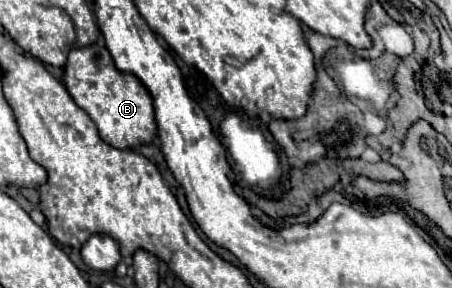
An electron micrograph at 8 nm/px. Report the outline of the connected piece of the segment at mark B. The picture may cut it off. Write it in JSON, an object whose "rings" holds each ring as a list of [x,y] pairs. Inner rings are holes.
{"rings":[[[96,42],[90,48],[76,48],[68,54],[64,84],[74,102],[94,120],[106,144],[120,150],[134,150],[142,144],[152,144],[156,138],[158,130],[150,92],[134,74],[124,74],[114,66],[112,56],[102,42]]]}

